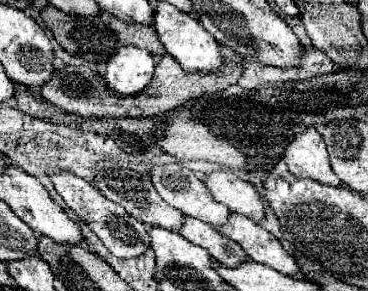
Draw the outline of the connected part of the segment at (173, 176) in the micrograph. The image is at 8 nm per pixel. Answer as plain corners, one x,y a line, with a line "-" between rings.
167,164
167,166
153,166
151,168
151,182
155,186
155,190
161,194
161,198
181,210
183,214
187,216
193,216
193,218
199,218
211,226
221,226
221,224
227,224
229,220
229,208
225,208
223,204
219,204
217,200
213,200
209,196
209,188
205,188
205,182
195,178
195,174
191,174
189,168
183,168
179,164

